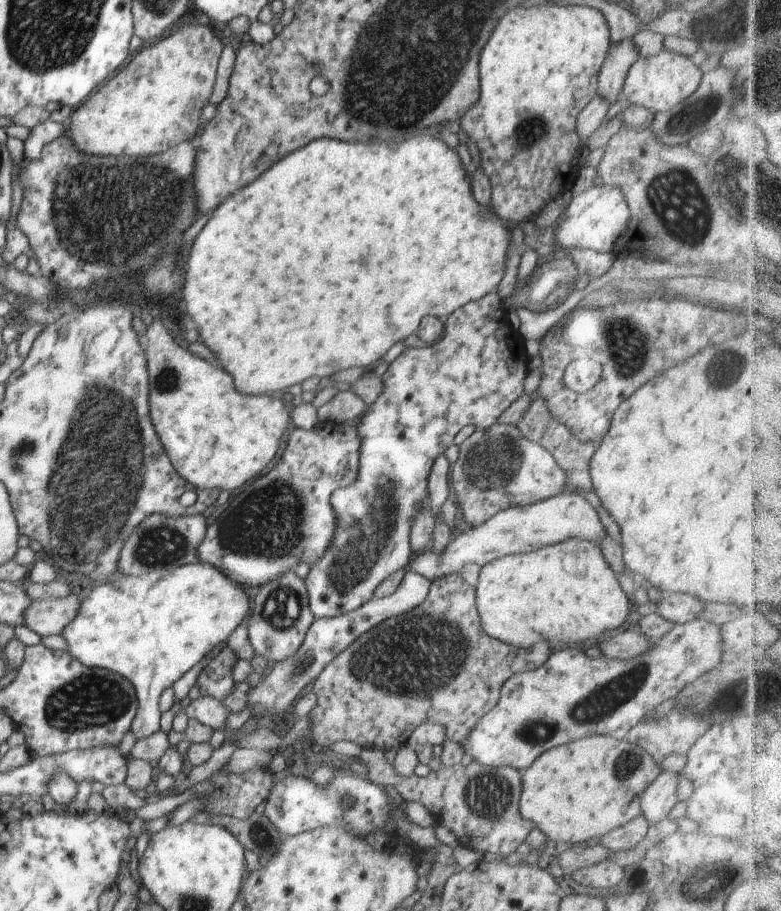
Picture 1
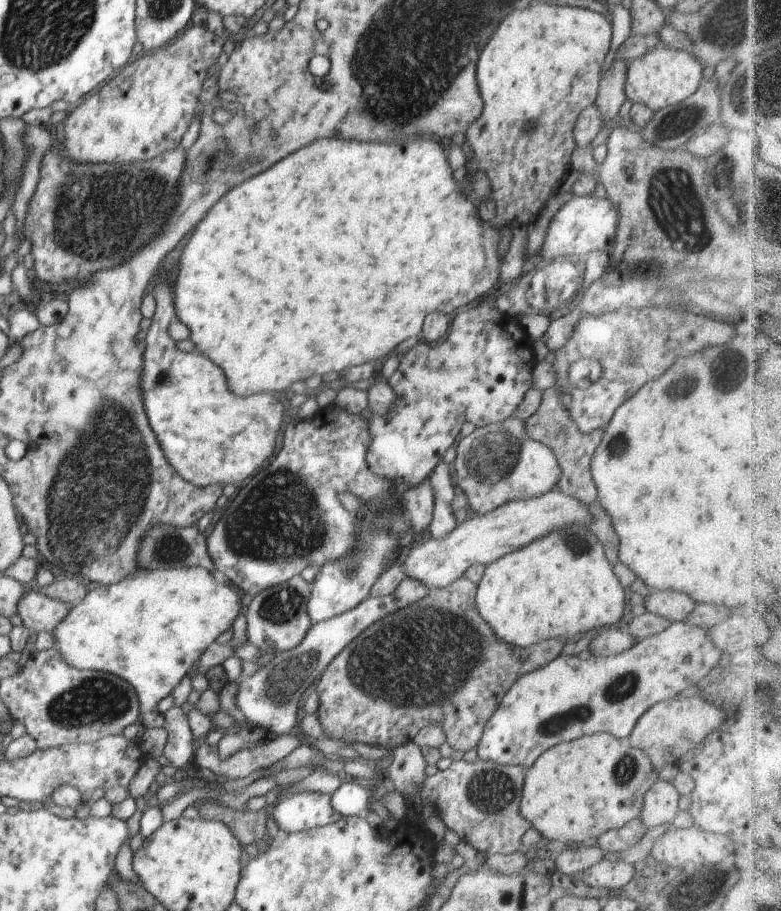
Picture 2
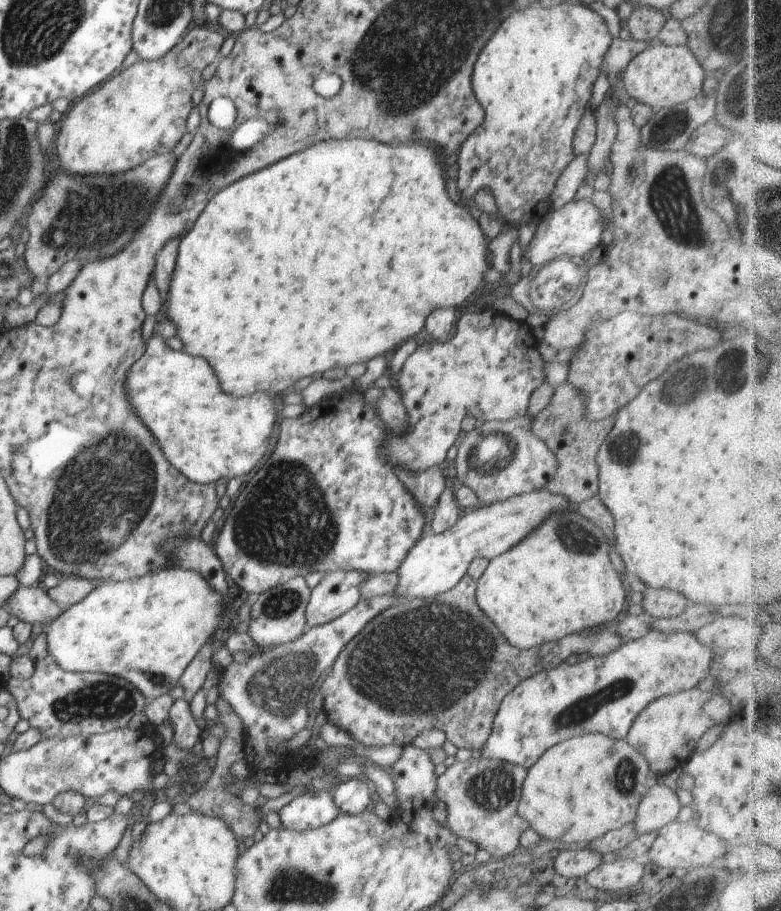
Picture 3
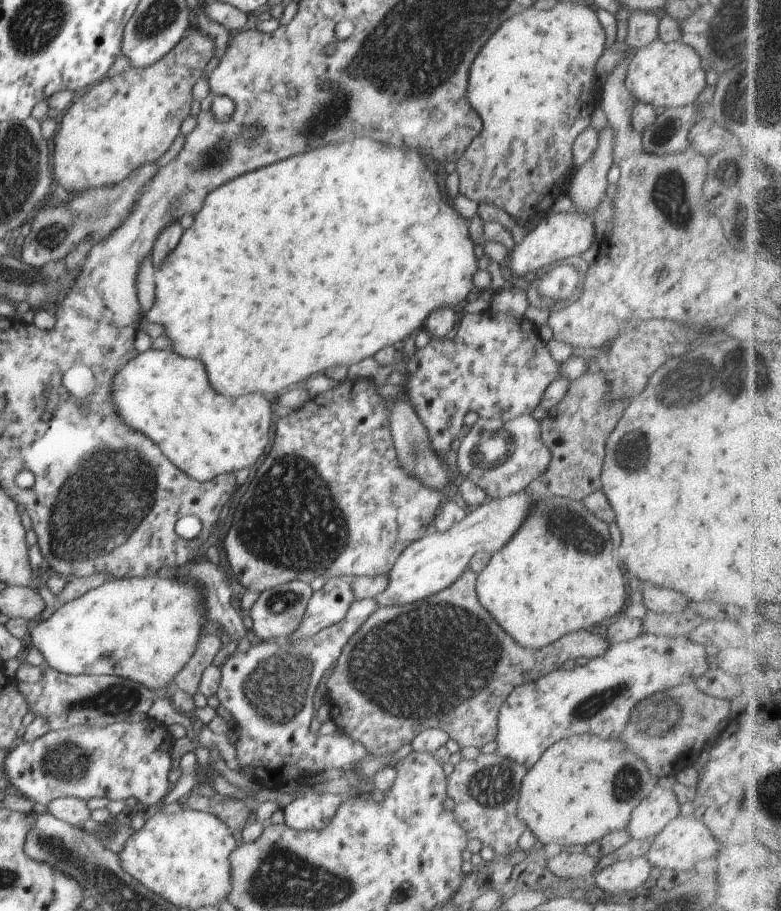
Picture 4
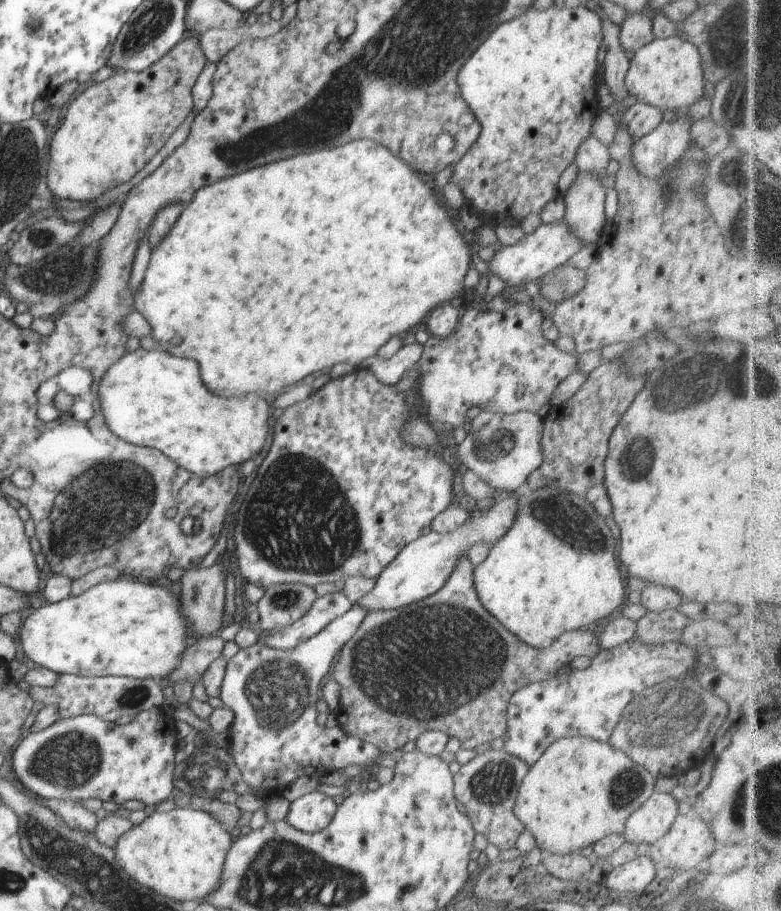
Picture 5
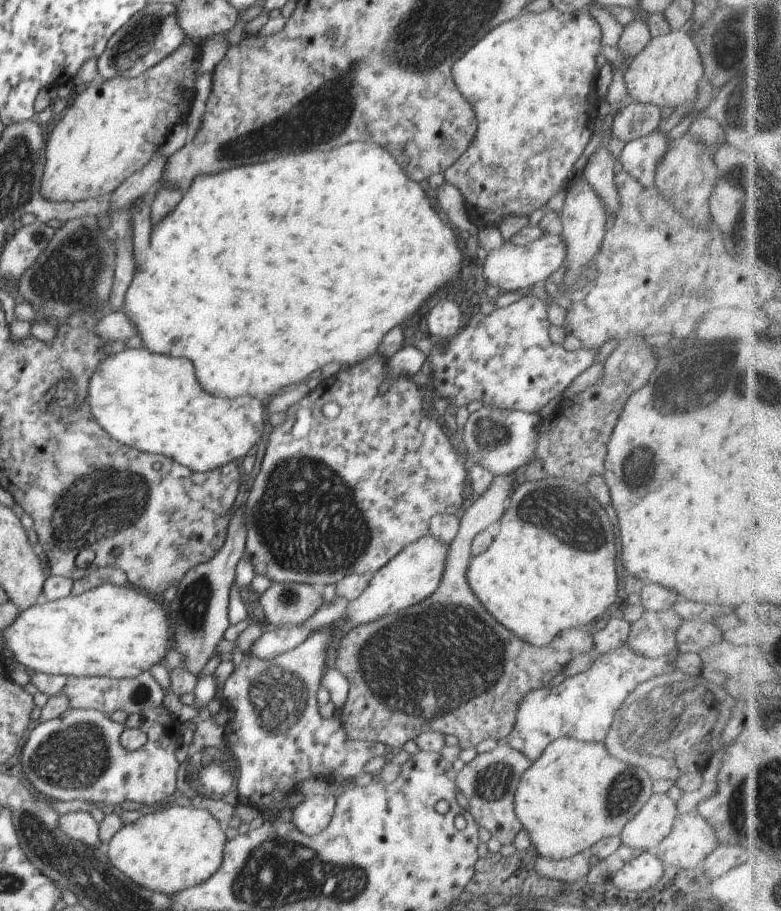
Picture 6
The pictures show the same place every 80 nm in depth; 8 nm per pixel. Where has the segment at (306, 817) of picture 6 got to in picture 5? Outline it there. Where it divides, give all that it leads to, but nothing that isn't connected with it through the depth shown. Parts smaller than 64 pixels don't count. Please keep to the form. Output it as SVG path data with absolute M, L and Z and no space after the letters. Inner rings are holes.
M314 791L290 804L285 821L301 832L314 834L326 829L333 821L336 810L337 804L333 798Z

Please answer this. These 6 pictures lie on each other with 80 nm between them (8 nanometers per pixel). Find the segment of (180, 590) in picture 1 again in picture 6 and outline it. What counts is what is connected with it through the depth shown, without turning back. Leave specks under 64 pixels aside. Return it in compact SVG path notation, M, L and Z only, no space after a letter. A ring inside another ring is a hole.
M104 583L94 587L92 590L87 590L81 595L68 595L64 598L52 601L41 600L36 602L31 607L20 612L16 620L3 631L3 641L5 645L13 652L13 658L27 668L32 670L53 674L64 675L67 677L112 677L115 679L134 678L141 675L143 672L150 672L154 664L164 664L165 656L172 650L173 644L173 622L171 622L169 614L166 613L168 606L159 599L158 596L150 596L140 589L135 589L132 585L126 584L118 586L112 583Z

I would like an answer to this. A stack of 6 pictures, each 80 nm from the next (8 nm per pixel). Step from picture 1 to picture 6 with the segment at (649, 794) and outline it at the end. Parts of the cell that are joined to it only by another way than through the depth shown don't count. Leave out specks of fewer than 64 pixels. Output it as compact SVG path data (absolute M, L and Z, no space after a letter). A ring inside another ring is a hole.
M652 793L642 810L624 825L620 834L621 844L628 848L641 848L644 852L655 851L673 827L674 818L678 814L674 802L666 793Z

